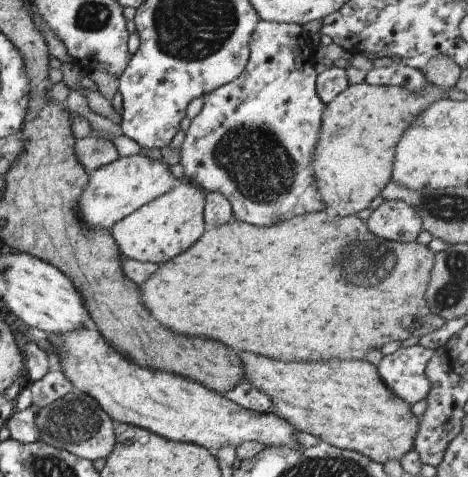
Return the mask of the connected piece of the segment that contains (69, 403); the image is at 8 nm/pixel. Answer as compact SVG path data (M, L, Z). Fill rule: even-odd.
M72 387L66 396L40 409L37 414L37 426L40 428L40 441L54 448L68 450L78 458L98 460L106 458L115 447L115 427L113 421L102 407L89 394Z

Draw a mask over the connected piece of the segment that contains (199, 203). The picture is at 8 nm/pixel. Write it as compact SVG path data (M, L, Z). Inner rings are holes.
M179 183L164 196L148 202L112 226L123 258L160 266L188 250L208 229L204 222L205 195L190 184Z

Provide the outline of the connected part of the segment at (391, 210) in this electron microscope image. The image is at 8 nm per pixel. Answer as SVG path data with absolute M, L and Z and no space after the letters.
M384 200L366 222L372 234L392 242L412 242L423 230L416 207L402 201Z

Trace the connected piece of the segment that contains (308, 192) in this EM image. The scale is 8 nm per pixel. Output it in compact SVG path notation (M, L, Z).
M258 22L252 30L250 58L244 72L203 96L204 106L186 131L180 150L180 163L186 178L208 192L226 196L236 221L268 227L294 216L326 210L312 168L326 105L317 93L314 42L309 35L301 24Z

